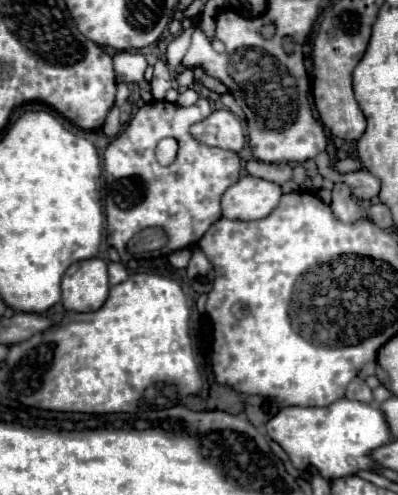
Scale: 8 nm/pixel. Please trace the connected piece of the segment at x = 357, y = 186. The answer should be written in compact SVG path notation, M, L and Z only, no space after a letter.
M359 170L359 172L351 172L351 174L345 174L345 176L337 176L337 180L341 182L347 182L353 190L353 194L361 200L371 200L373 196L379 194L379 180L369 174L367 170Z

